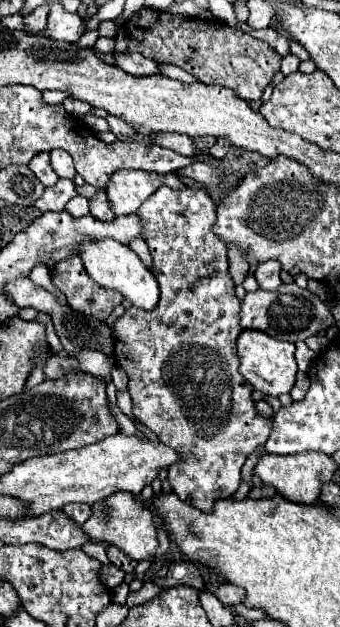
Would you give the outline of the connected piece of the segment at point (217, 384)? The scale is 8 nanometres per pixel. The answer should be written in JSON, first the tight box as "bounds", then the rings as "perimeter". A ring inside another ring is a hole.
{"bounds":[112,186,272,512],"perimeter":[[[162,186],[158,188],[158,192],[154,192],[154,196],[150,196],[150,200],[146,200],[146,204],[142,204],[142,208],[138,208],[136,212],[140,216],[140,226],[142,226],[142,238],[146,240],[148,244],[148,250],[152,254],[152,274],[156,276],[158,280],[158,288],[160,288],[160,302],[156,304],[154,310],[142,310],[142,308],[128,308],[116,322],[114,322],[114,328],[112,328],[112,336],[116,340],[116,348],[114,348],[114,358],[116,358],[116,364],[128,374],[128,392],[132,396],[132,412],[136,416],[136,420],[140,420],[146,428],[150,428],[162,444],[170,446],[170,448],[176,448],[182,456],[182,460],[178,460],[176,464],[170,466],[168,470],[168,482],[172,486],[172,490],[184,500],[188,502],[190,506],[194,508],[200,508],[204,512],[210,512],[214,508],[214,502],[218,498],[228,498],[232,496],[238,486],[240,486],[240,468],[242,464],[246,462],[246,458],[258,450],[260,446],[266,444],[268,440],[268,434],[272,430],[272,418],[270,416],[260,416],[256,412],[256,406],[254,406],[254,400],[252,400],[252,384],[244,380],[244,376],[240,376],[238,372],[238,354],[236,354],[236,338],[238,334],[242,332],[242,326],[240,326],[240,300],[236,298],[234,294],[234,280],[228,272],[228,264],[226,264],[226,244],[212,232],[212,226],[216,222],[216,206],[214,202],[210,200],[210,196],[200,190],[200,188],[182,188],[182,190],[172,190],[168,186]],[[214,256],[224,256],[224,264],[214,258]]]}

